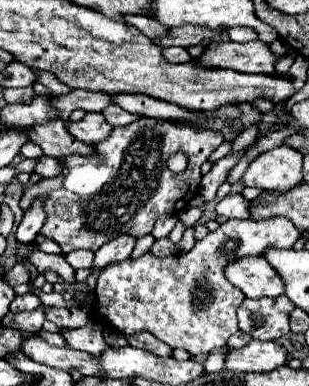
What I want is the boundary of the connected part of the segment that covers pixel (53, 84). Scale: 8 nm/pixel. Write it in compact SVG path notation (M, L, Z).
M34 70L34 73L36 74L36 81L47 87L54 96L67 94L71 90L50 72Z

